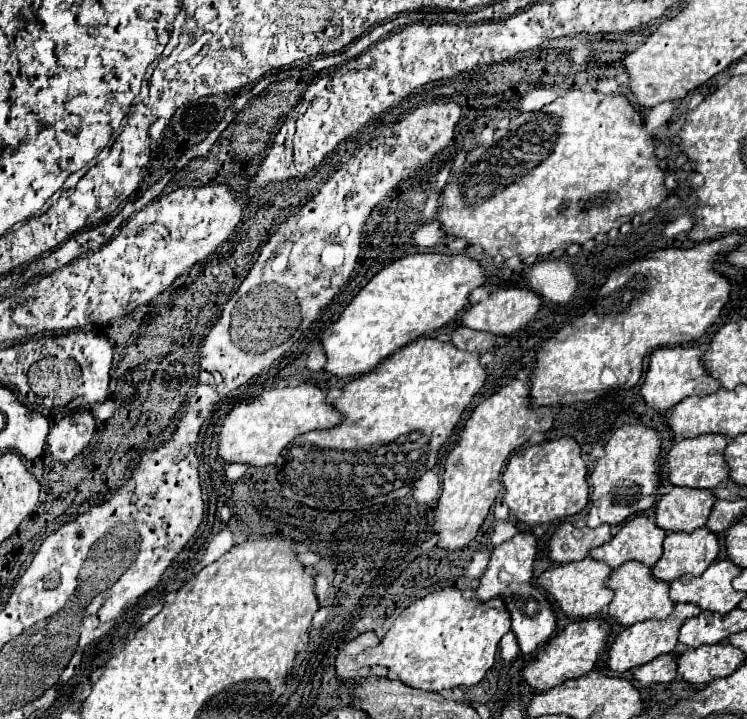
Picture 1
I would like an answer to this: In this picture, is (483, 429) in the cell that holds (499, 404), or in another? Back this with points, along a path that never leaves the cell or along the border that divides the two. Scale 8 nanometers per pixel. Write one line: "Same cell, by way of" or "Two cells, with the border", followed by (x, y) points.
Same cell, by way of (484, 429)

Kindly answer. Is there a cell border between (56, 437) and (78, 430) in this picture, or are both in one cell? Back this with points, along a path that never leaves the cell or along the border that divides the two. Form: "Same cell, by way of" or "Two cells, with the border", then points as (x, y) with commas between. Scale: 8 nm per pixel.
Same cell, by way of (71, 440)

